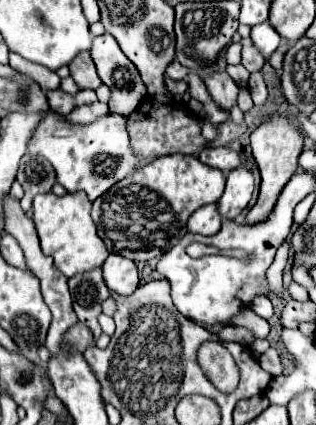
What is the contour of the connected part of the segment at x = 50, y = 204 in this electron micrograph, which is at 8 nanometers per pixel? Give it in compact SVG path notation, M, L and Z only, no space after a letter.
M47 192L37 194L33 200L33 222L41 240L41 250L55 260L55 268L67 278L101 266L109 256L103 240L97 236L97 228L91 220L89 210L91 200L85 192L67 192L65 196L55 196L53 192Z

